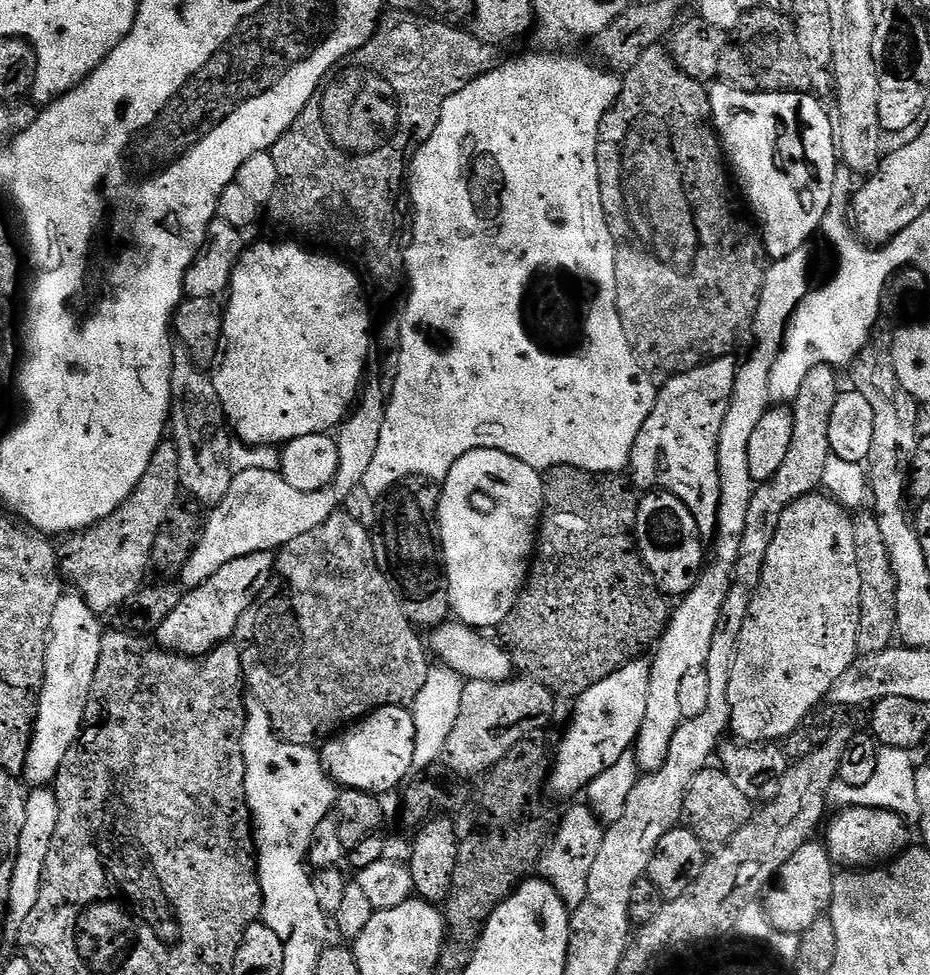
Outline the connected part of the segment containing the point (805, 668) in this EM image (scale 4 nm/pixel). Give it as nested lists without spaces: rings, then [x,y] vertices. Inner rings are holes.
[[[813,494],[803,496],[795,500],[790,506],[786,506],[784,513],[780,515],[780,521],[776,527],[774,538],[764,555],[764,569],[760,572],[759,581],[752,592],[752,601],[746,610],[744,625],[740,631],[740,637],[736,643],[736,653],[732,659],[730,682],[728,683],[728,705],[730,714],[728,722],[730,732],[737,741],[753,746],[764,746],[769,742],[783,742],[794,730],[798,730],[805,723],[804,720],[812,712],[812,707],[819,700],[823,701],[827,697],[828,691],[850,670],[850,666],[858,655],[856,650],[856,638],[858,636],[858,614],[860,613],[860,591],[862,582],[858,578],[858,554],[854,546],[854,526],[853,517],[849,515],[845,507],[836,502],[828,494]]]

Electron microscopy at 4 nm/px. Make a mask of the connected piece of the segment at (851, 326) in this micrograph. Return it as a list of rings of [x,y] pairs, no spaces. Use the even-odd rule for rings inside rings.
[[[854,238],[839,242],[838,258],[827,266],[825,278],[809,289],[785,324],[781,346],[769,373],[769,401],[795,400],[803,379],[814,366],[845,367],[869,345],[882,280],[896,272],[894,260],[885,259],[888,248],[888,241],[878,247],[864,245]]]

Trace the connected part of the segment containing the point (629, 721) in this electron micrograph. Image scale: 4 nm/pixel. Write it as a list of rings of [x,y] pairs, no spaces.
[[[634,659],[610,674],[610,678],[602,678],[602,682],[590,686],[590,690],[575,697],[572,725],[565,730],[560,740],[560,749],[556,752],[556,769],[553,772],[551,769],[546,780],[547,787],[548,784],[552,787],[554,795],[583,793],[588,784],[598,778],[598,774],[610,770],[614,762],[629,755],[644,717],[649,667],[647,659]]]

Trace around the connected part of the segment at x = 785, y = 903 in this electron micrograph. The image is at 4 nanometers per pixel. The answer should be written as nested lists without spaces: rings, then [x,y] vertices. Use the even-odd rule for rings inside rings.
[[[818,842],[803,844],[781,866],[778,879],[771,889],[773,892],[769,891],[763,897],[762,904],[771,917],[773,927],[786,935],[800,936],[809,931],[813,927],[812,923],[827,913],[828,905],[832,902],[833,875],[834,865],[827,849]]]

